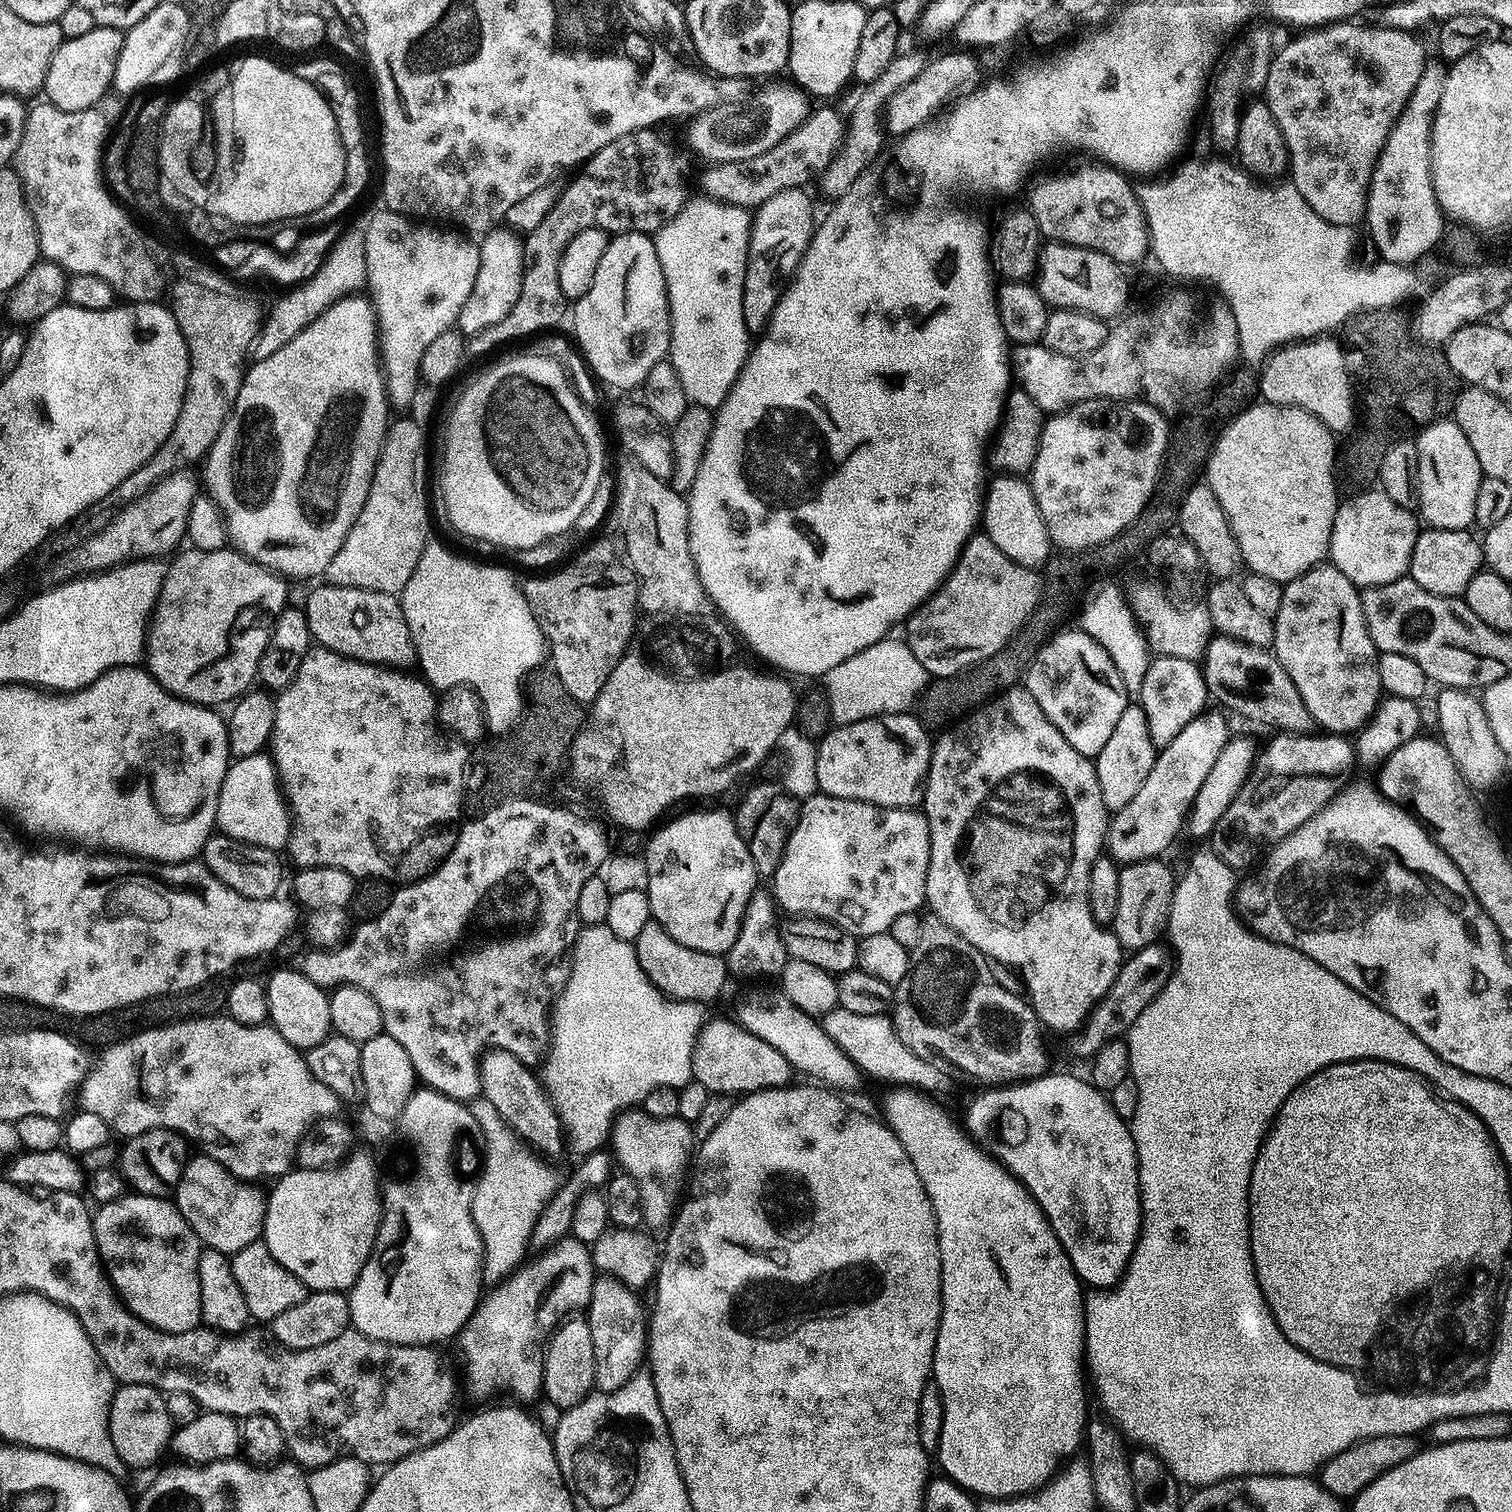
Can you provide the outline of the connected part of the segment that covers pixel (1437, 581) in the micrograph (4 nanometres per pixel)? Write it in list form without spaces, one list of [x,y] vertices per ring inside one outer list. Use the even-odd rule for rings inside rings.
[[[1428,526],[1425,529],[1425,532],[1423,529],[1417,535],[1414,542],[1414,550],[1408,563],[1410,579],[1418,582],[1422,590],[1430,590],[1430,594],[1463,597],[1466,586],[1470,586],[1470,578],[1477,576],[1485,563],[1481,541],[1477,537],[1475,540],[1471,531],[1462,528],[1446,530]]]

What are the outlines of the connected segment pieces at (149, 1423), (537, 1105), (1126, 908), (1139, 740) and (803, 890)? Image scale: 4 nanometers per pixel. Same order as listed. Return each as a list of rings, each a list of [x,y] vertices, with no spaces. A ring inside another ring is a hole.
[[[125,1384],[117,1387],[112,1405],[110,1406],[110,1418],[108,1419],[108,1433],[114,1442],[114,1450],[127,1464],[129,1469],[144,1468],[152,1464],[164,1448],[169,1447],[174,1425],[170,1414],[166,1414],[165,1393],[158,1388],[151,1388],[145,1384]]]
[[[489,1051],[480,1065],[480,1089],[483,1099],[493,1103],[509,1127],[524,1144],[531,1146],[537,1153],[560,1152],[564,1144],[566,1148],[566,1129],[545,1085],[538,1079],[537,1073],[535,1076],[532,1072],[535,1071],[529,1065],[523,1064],[509,1052]]]
[[[1160,858],[1135,860],[1120,868],[1118,906],[1110,927],[1116,933],[1121,949],[1135,950],[1155,945],[1155,940],[1165,931],[1172,905],[1174,875],[1162,861]]]
[[[1129,702],[1126,710],[1122,710],[1122,718],[1118,718],[1118,726],[1114,726],[1114,734],[1110,734],[1110,742],[1106,742],[1094,758],[1098,786],[1102,786],[1102,798],[1109,813],[1121,812],[1130,798],[1142,790],[1142,782],[1146,782],[1157,755],[1158,750],[1150,738],[1150,726],[1146,726],[1146,714],[1139,703]]]
[[[817,794],[803,801],[800,820],[794,826],[782,862],[776,868],[774,899],[792,918],[824,921],[857,938],[882,934],[889,931],[894,920],[902,914],[919,913],[925,907],[929,862],[930,834],[923,811],[879,808],[877,804],[861,800]]]

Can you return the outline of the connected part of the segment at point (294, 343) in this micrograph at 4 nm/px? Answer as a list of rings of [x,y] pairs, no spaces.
[[[349,294],[341,297],[340,300],[334,301],[334,303],[326,309],[316,320],[310,322],[296,337],[292,338],[290,342],[286,342],[280,350],[274,352],[270,357],[256,360],[252,365],[253,368],[243,373],[243,380],[241,382],[240,389],[238,390],[236,401],[232,407],[232,412],[225,420],[222,430],[218,434],[218,438],[214,442],[214,446],[209,450],[206,459],[203,461],[202,469],[204,468],[204,480],[202,476],[202,484],[206,487],[207,495],[212,497],[213,502],[220,508],[220,513],[224,516],[224,521],[228,527],[228,538],[231,547],[247,556],[249,560],[255,560],[258,564],[263,564],[265,568],[270,568],[273,571],[279,572],[286,578],[293,578],[292,576],[320,576],[323,577],[328,571],[330,566],[330,558],[334,558],[334,554],[338,554],[338,550],[342,546],[342,542],[346,538],[346,534],[354,526],[354,522],[358,518],[358,514],[362,510],[362,506],[366,502],[366,498],[370,494],[370,482],[372,481],[372,475],[376,469],[376,464],[380,460],[380,451],[384,448],[384,437],[388,435],[390,427],[390,415],[388,416],[388,408],[390,409],[390,401],[388,399],[388,390],[386,387],[386,381],[384,379],[384,370],[382,367],[382,355],[378,347],[378,319],[373,301],[369,299],[367,295],[358,296],[360,294]]]

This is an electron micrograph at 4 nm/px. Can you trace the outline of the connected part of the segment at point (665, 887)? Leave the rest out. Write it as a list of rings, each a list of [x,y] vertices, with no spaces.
[[[688,812],[685,816],[674,817],[669,824],[663,824],[651,833],[653,836],[648,840],[648,849],[642,852],[648,871],[647,893],[652,920],[662,925],[670,938],[682,942],[682,946],[688,946],[690,950],[715,956],[726,954],[738,938],[744,911],[758,886],[754,858],[750,858],[750,850],[746,850],[746,842],[736,828],[733,813]]]

